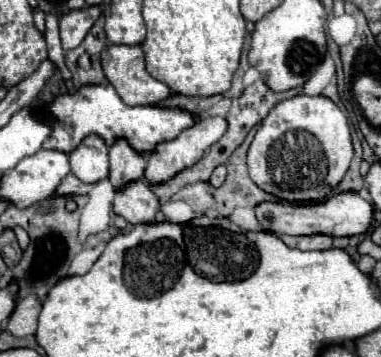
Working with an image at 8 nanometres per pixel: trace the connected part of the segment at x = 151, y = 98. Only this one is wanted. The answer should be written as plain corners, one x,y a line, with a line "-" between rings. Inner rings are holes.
109,44
101,52
101,66
103,66
103,72
105,72
107,80
109,80
109,84
117,90
119,98
127,106
159,104
161,100
165,100
171,94
167,84
151,78
149,72
145,70
145,58
143,58
141,46
115,46
115,44

